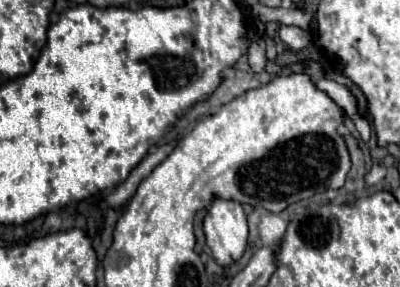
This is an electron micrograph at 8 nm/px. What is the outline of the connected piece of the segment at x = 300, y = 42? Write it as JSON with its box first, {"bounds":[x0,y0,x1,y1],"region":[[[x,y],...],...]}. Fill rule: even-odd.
{"bounds":[279,25,311,51],"region":[[[281,25],[279,29],[279,37],[283,43],[287,43],[291,49],[299,51],[299,49],[305,49],[309,43],[311,43],[311,35],[299,27],[287,27],[287,25]]]}

